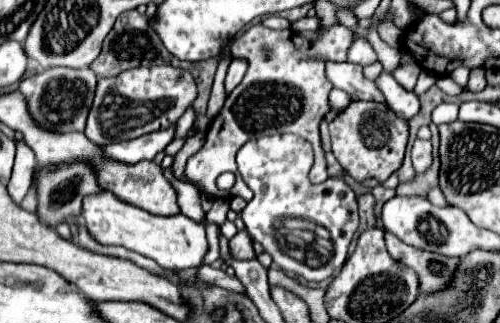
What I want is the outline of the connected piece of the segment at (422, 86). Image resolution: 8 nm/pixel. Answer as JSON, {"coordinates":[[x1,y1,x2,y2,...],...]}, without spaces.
{"coordinates":[[423,70,421,74,419,74,419,80,417,80,417,86,415,86,415,94,423,94,427,88,431,88,433,84,435,84,437,80,435,80,435,76,431,74,431,72,427,72,427,70]]}

